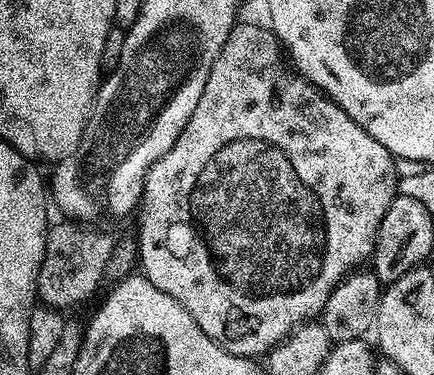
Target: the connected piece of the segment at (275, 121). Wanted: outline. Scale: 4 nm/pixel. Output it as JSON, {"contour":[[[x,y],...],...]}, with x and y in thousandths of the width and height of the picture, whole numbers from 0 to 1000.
{"contour":[[[558,59],[539,61],[532,91],[523,101],[523,112],[514,112],[514,133],[505,133],[505,149],[495,155],[495,165],[486,176],[486,197],[477,197],[477,229],[468,229],[468,251],[459,261],[459,283],[449,283],[449,293],[440,304],[431,336],[422,336],[412,368],[394,389],[394,400],[385,400],[385,411],[376,411],[366,419],[366,424],[343,445],[343,459],[334,467],[334,507],[325,515],[320,536],[325,600],[316,608],[316,656],[311,653],[311,661],[316,672],[318,667],[325,669],[323,723],[348,752],[348,763],[366,763],[366,773],[376,773],[376,784],[394,784],[394,795],[403,795],[403,805],[412,805],[412,816],[422,816],[422,827],[431,827],[431,837],[440,837],[440,848],[449,848],[449,859],[468,880],[468,891],[477,891],[484,901],[500,909],[505,923],[514,923],[532,944],[576,955],[601,955],[622,941],[631,925],[657,907],[668,888],[682,883],[696,864],[737,845],[740,832],[747,827],[747,811],[763,789],[767,768],[816,720],[829,717],[834,707],[839,707],[832,704],[839,693],[843,701],[843,696],[857,685],[859,659],[864,656],[869,627],[873,624],[873,603],[882,592],[882,571],[892,571],[892,549],[901,549],[901,539],[919,517],[919,472],[915,464],[910,419],[906,419],[880,384],[864,379],[864,368],[855,368],[855,357],[839,352],[839,347],[827,339],[827,333],[823,333],[823,328],[818,328],[813,317],[770,272],[770,267],[760,267],[740,237],[714,224],[700,203],[687,197],[668,179],[659,152],[652,147],[652,120],[647,109],[638,104],[636,85],[622,80],[618,72],[611,72],[613,77],[599,75],[592,64],[555,61]]]}

